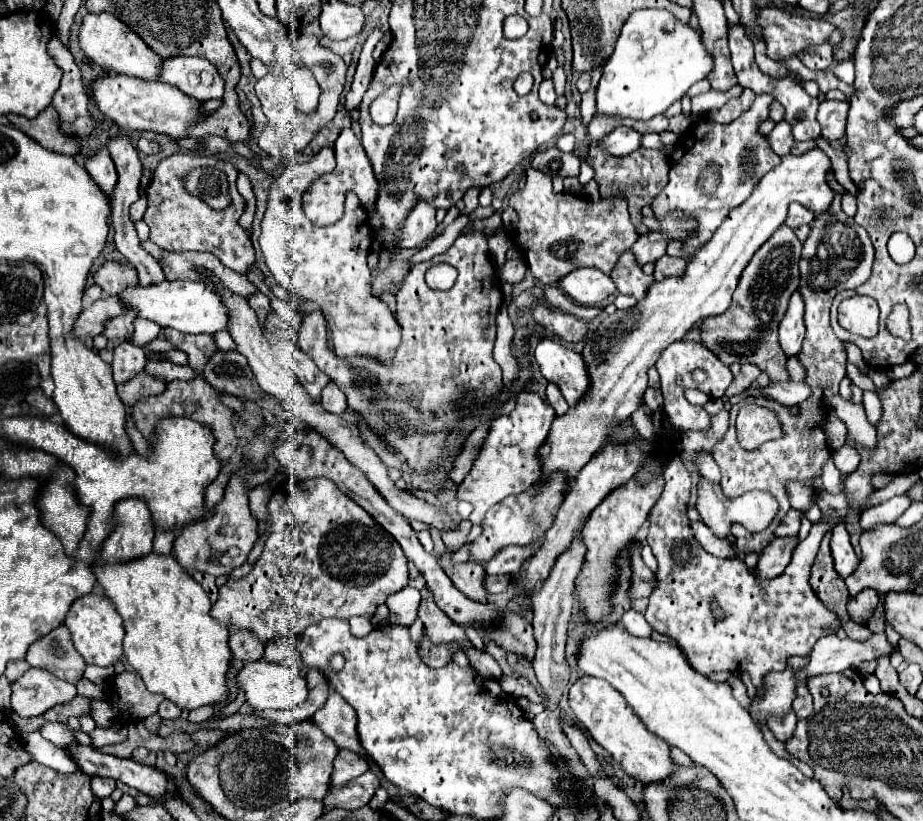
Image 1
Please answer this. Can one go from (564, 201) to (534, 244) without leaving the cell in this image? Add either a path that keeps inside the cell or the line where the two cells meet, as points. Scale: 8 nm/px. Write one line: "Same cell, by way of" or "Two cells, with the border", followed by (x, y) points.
Same cell, by way of (554, 200), (539, 239)

